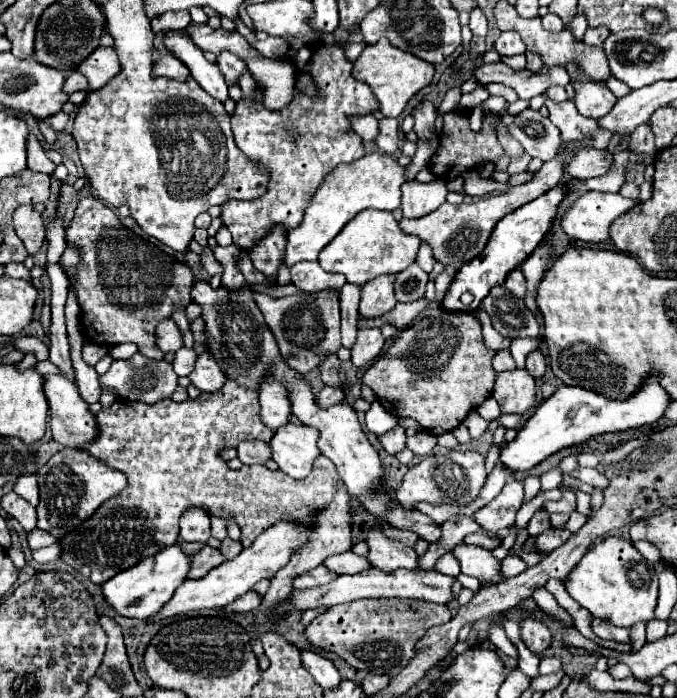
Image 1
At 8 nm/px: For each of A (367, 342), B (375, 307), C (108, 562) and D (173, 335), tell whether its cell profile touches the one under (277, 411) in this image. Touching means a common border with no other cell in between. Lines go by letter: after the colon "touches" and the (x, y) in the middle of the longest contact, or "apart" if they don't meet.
A: apart
B: apart
C: touches (259, 413)
D: apart

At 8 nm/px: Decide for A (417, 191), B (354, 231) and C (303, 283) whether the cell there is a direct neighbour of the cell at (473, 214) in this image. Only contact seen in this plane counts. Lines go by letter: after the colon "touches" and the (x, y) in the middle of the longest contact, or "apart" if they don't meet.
A: touches (425, 214)
B: touches (408, 233)
C: apart

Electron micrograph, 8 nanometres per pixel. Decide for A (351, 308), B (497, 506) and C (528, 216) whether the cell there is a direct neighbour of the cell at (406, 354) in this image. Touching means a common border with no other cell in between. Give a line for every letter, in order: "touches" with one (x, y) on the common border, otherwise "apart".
A: apart
B: apart
C: touches (458, 311)

